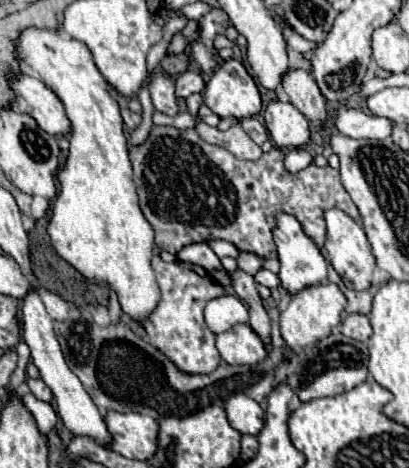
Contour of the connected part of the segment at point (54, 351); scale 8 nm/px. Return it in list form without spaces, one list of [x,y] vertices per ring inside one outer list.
[[[30,292],[24,298],[24,306],[22,306],[22,332],[24,332],[24,342],[28,344],[30,352],[32,352],[32,362],[36,364],[36,368],[40,370],[42,380],[46,382],[46,386],[52,390],[54,398],[56,398],[56,406],[58,406],[58,414],[64,420],[64,426],[72,432],[72,434],[82,434],[82,436],[90,436],[94,438],[98,444],[106,446],[110,442],[104,418],[100,414],[100,410],[96,408],[96,404],[92,402],[92,398],[86,394],[86,390],[82,388],[78,376],[68,368],[60,344],[56,340],[56,334],[52,330],[52,318],[48,316],[38,292]]]

